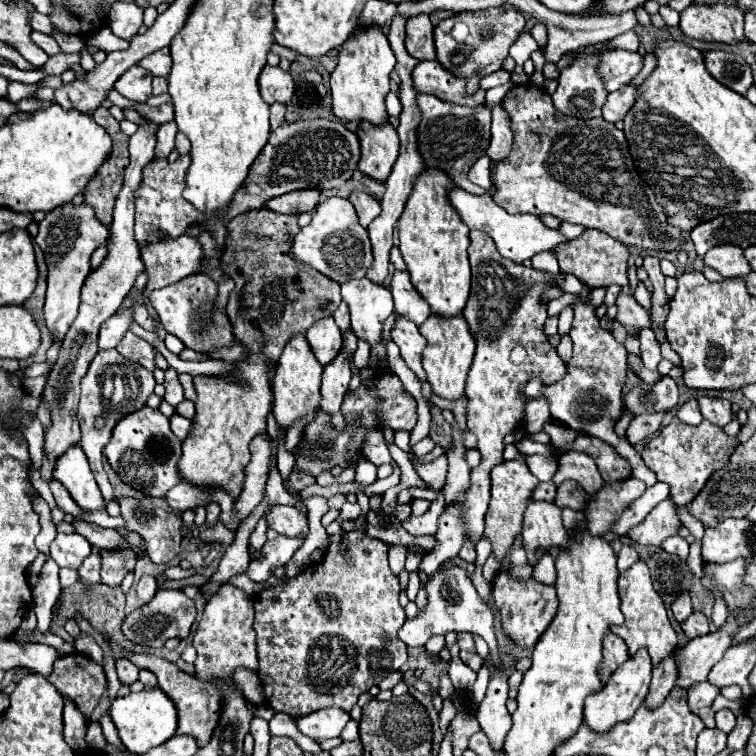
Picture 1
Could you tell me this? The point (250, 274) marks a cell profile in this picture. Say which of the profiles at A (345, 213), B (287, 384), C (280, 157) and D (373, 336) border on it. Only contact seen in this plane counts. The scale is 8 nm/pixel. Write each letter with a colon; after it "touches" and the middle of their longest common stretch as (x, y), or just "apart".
A: touches (309, 264)
B: touches (287, 344)
C: touches (246, 211)
D: touches (340, 292)

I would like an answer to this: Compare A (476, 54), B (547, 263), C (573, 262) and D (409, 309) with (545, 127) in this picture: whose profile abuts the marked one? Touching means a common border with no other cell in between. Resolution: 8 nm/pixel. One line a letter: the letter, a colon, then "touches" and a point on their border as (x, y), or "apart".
A: apart
B: apart
C: touches (609, 235)
D: apart

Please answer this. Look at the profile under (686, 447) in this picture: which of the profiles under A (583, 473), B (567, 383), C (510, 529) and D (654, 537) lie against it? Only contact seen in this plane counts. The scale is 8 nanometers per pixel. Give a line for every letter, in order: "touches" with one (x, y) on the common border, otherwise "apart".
A: apart
B: touches (647, 466)
C: apart
D: touches (673, 501)

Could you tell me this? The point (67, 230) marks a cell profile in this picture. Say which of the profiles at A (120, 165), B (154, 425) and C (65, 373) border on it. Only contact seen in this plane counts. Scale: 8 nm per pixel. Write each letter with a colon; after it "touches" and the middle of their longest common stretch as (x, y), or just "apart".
A: touches (95, 215)
B: apart
C: touches (78, 307)

